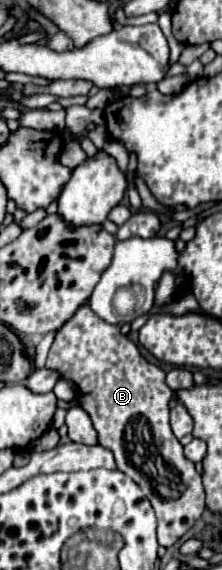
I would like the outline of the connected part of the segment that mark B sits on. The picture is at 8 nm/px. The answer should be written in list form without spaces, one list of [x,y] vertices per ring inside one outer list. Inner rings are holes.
[[[83,305],[73,315],[69,323],[65,323],[49,349],[47,367],[57,369],[61,379],[69,379],[77,385],[79,399],[83,409],[89,413],[93,427],[99,433],[99,445],[109,449],[115,457],[115,465],[121,473],[131,475],[131,479],[141,487],[145,497],[151,501],[157,515],[157,541],[161,547],[175,545],[201,517],[205,511],[205,491],[201,483],[201,475],[197,473],[193,461],[189,461],[183,453],[183,445],[175,435],[171,435],[169,427],[169,399],[173,391],[165,383],[165,373],[141,357],[137,345],[121,335],[117,325],[105,323],[99,319],[91,307]]]

